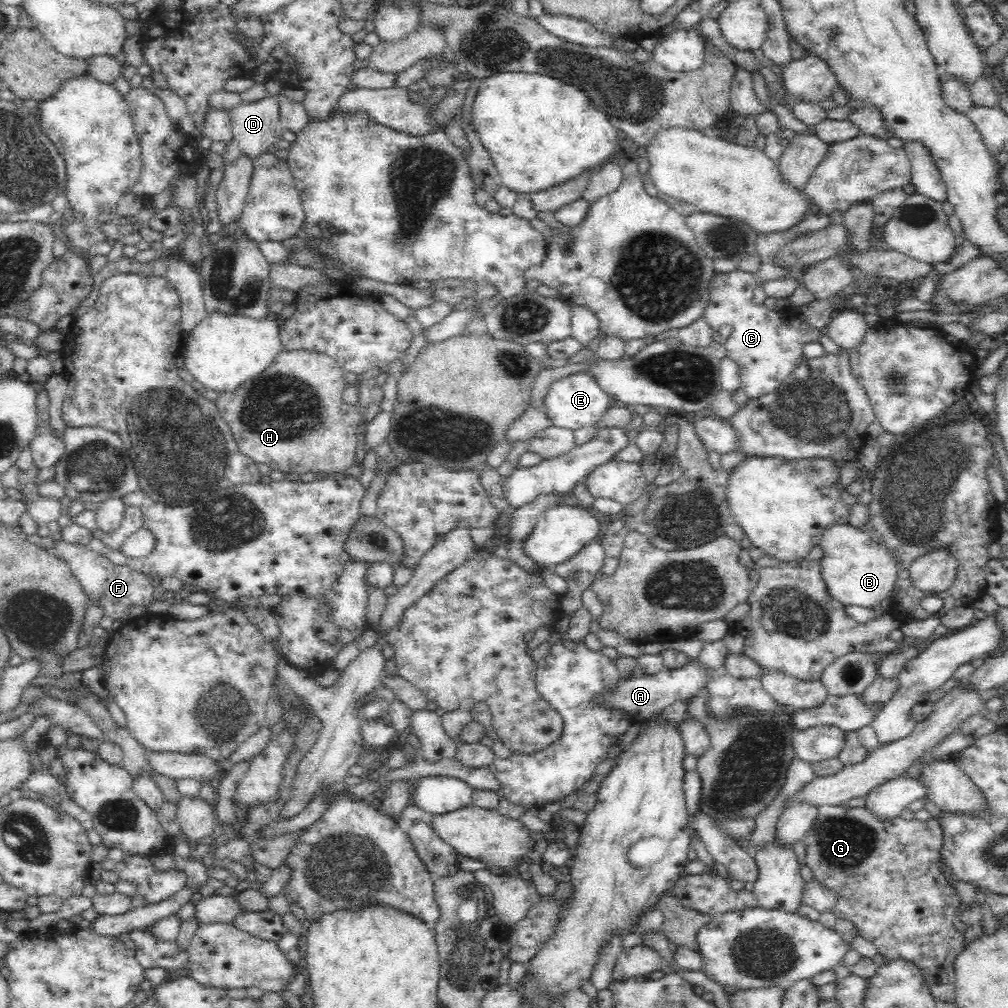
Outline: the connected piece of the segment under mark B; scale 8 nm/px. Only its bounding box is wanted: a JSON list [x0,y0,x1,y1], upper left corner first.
[819,524,898,608]

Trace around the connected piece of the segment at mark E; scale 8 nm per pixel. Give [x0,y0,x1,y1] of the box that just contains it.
[544,371,613,431]

